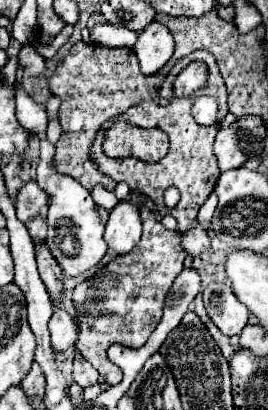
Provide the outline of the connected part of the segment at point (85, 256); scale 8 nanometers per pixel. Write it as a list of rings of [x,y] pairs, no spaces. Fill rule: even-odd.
[[[40,133],[42,143],[40,143],[40,163],[38,163],[38,185],[50,195],[50,205],[48,205],[48,237],[46,243],[52,251],[52,255],[56,257],[58,265],[62,267],[64,273],[68,275],[80,275],[86,269],[94,267],[104,253],[108,251],[102,233],[104,233],[104,225],[108,221],[108,211],[98,207],[92,197],[90,191],[84,189],[74,177],[66,177],[62,173],[56,171],[56,167],[52,165],[52,153],[54,153],[54,145],[46,141],[44,133]]]

